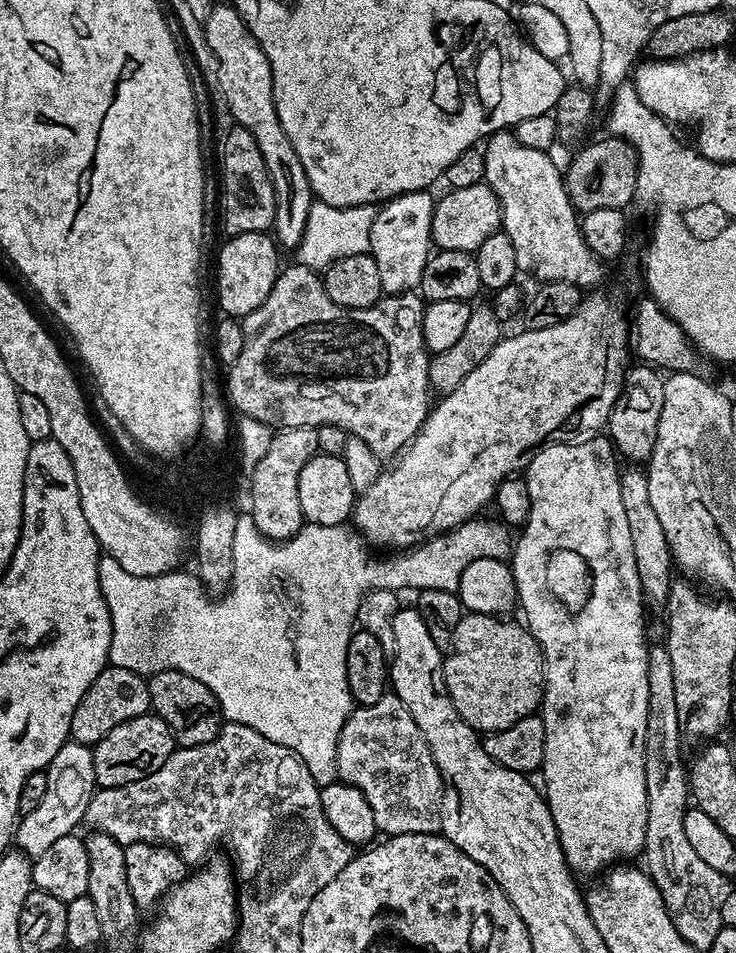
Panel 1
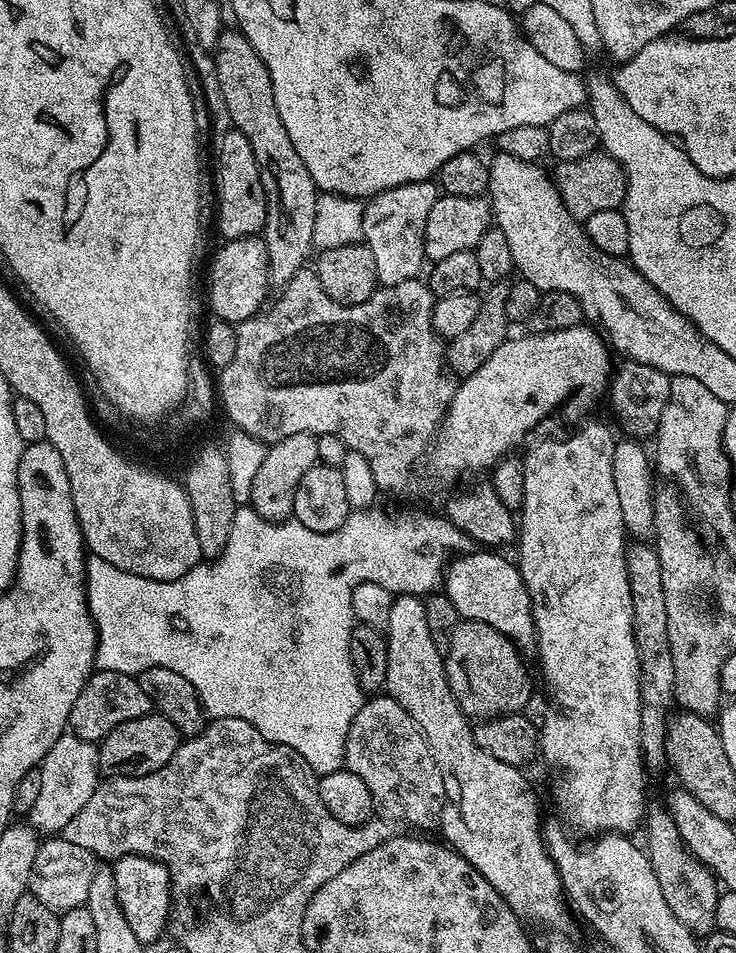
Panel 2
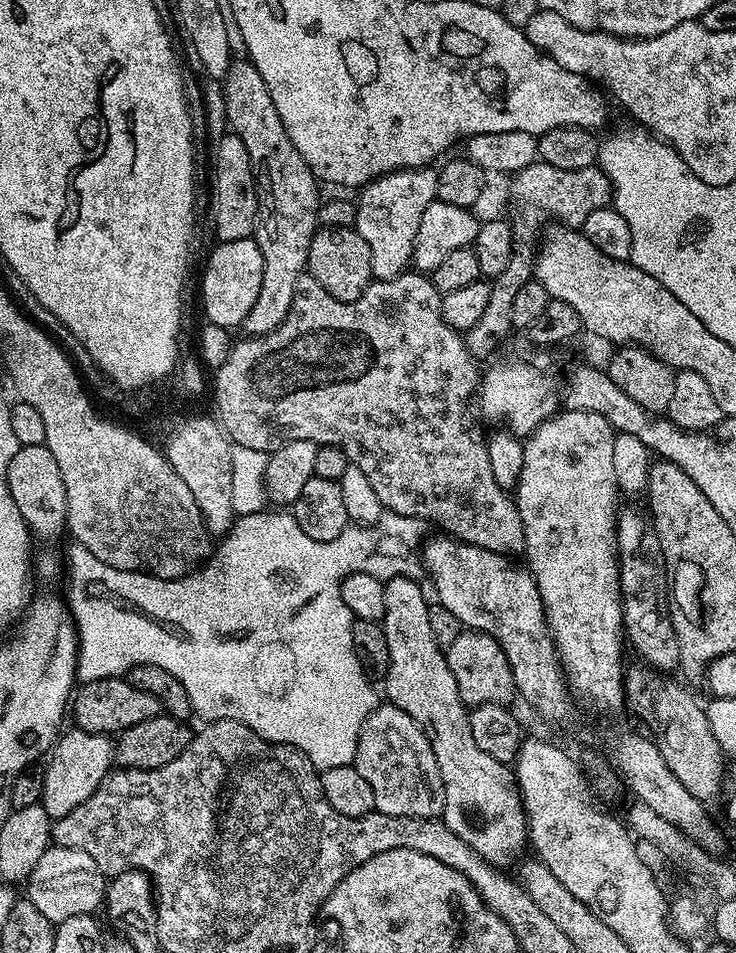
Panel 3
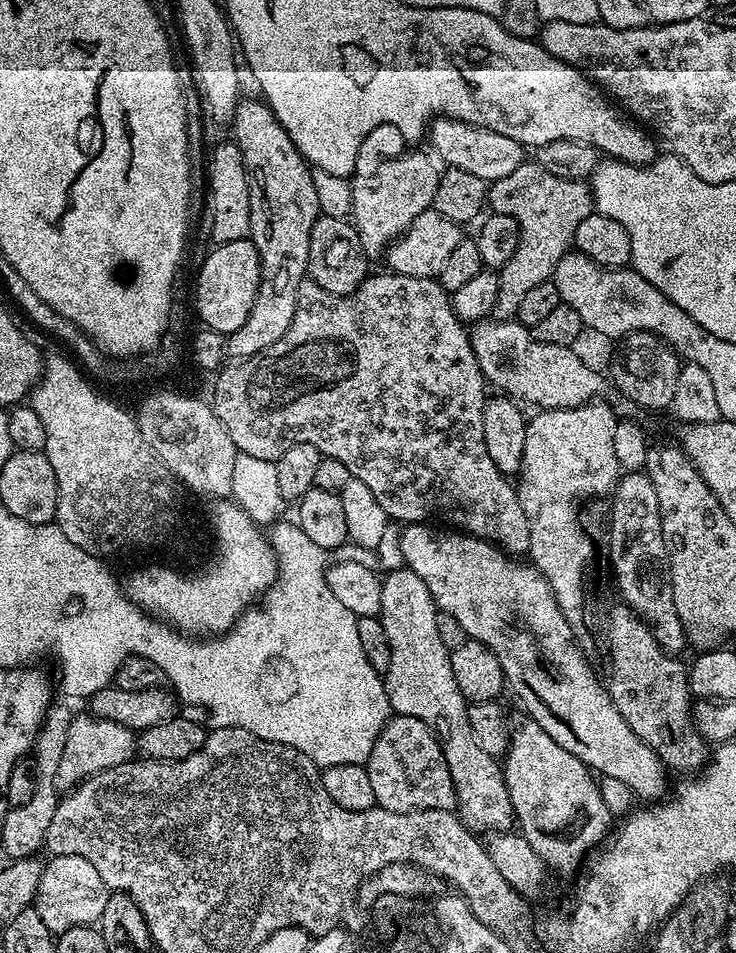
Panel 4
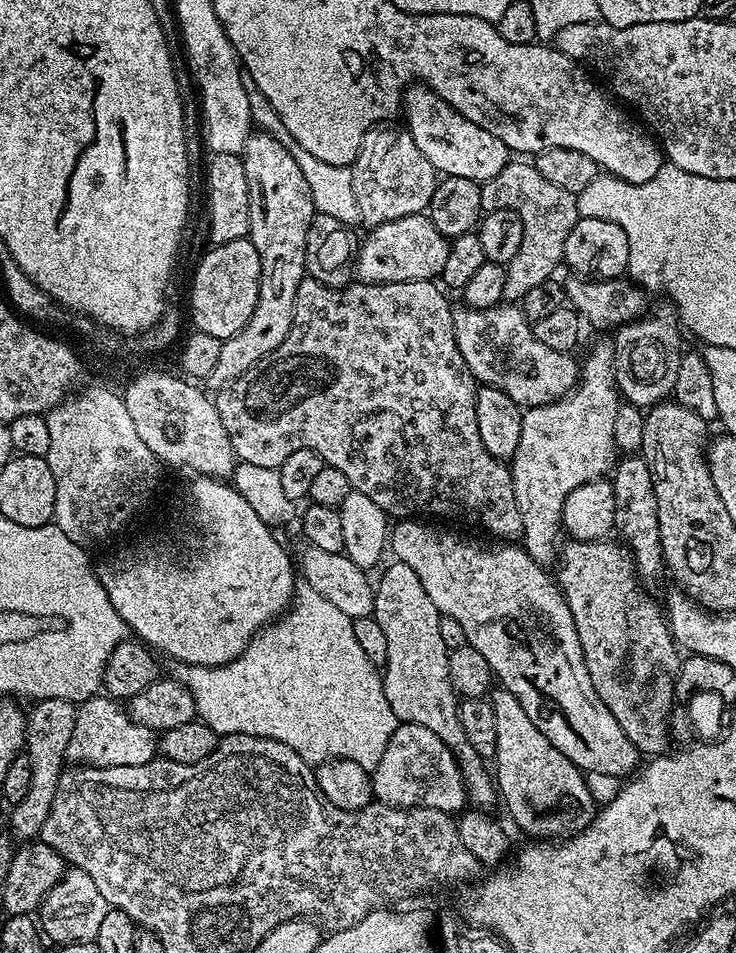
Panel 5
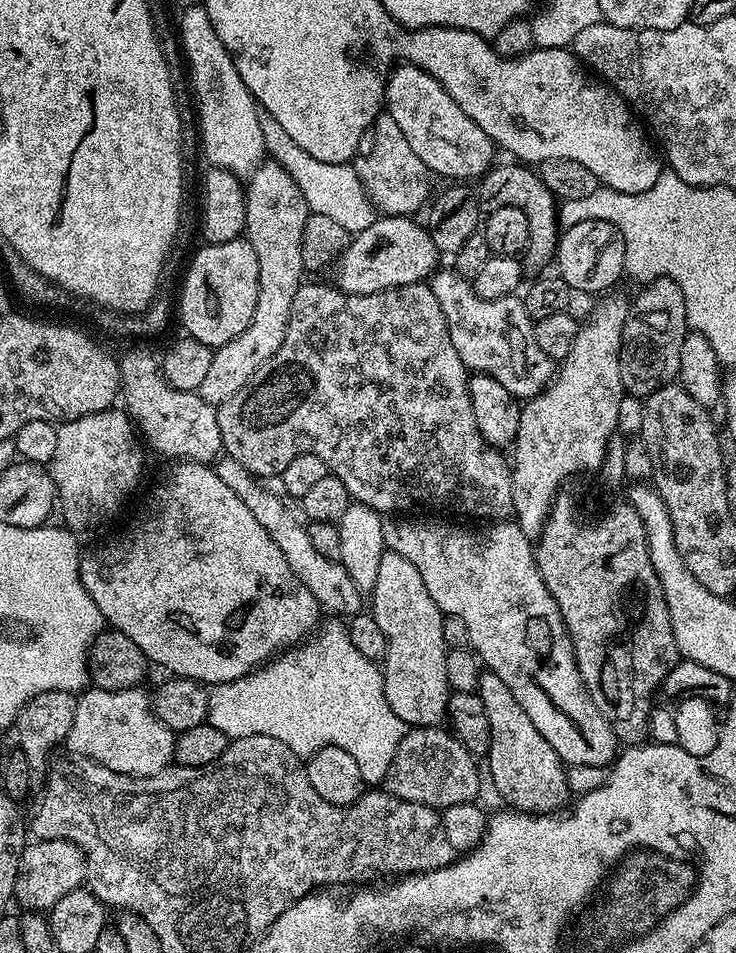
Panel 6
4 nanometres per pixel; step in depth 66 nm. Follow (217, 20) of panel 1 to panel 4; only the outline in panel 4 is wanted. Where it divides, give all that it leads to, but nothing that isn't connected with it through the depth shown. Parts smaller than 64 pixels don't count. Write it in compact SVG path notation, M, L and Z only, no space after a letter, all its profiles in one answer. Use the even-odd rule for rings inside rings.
M241 99L230 131L236 135L233 136L234 142L242 150L248 171L250 239L260 255L260 285L250 318L226 336L227 355L243 358L266 350L266 346L274 346L274 342L290 330L290 322L294 322L298 286L306 278L308 270L310 230L314 230L314 222L320 219L322 213L312 177L313 169L263 99Z

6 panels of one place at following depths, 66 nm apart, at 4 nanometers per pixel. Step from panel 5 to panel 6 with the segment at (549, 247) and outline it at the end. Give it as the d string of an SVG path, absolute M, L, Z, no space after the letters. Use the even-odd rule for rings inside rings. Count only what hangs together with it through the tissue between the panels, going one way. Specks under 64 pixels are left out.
M508 162L488 169L479 177L478 199L481 213L487 214L502 206L518 206L530 222L530 242L522 253L522 264L525 269L544 268L553 263L558 239L558 201L552 191L541 182L539 175L531 167L520 162Z

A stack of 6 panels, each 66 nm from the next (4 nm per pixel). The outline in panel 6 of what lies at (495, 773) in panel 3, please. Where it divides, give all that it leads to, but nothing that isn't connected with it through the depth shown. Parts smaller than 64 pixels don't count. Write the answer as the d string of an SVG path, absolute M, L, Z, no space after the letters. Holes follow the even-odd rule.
M385 551L382 566L378 566L378 582L374 582L374 590L370 593L372 608L370 615L382 626L382 634L386 634L388 652L382 661L386 702L390 702L390 710L402 718L406 726L418 728L434 728L445 723L448 714L448 697L450 689L446 678L446 658L449 647L444 642L444 618L440 607L430 598L430 593L418 575L418 566L414 566L402 554Z

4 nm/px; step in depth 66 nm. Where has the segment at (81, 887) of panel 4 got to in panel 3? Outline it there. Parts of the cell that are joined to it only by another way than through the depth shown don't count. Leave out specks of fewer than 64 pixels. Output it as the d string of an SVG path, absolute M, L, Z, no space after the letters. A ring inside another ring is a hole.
M50 846L46 854L38 861L38 866L28 875L26 881L26 898L34 906L38 906L41 914L52 921L53 925L61 924L66 918L74 918L76 914L92 914L104 903L106 877L101 872L98 862L90 858L90 854L82 854L82 850L73 848L57 848Z

